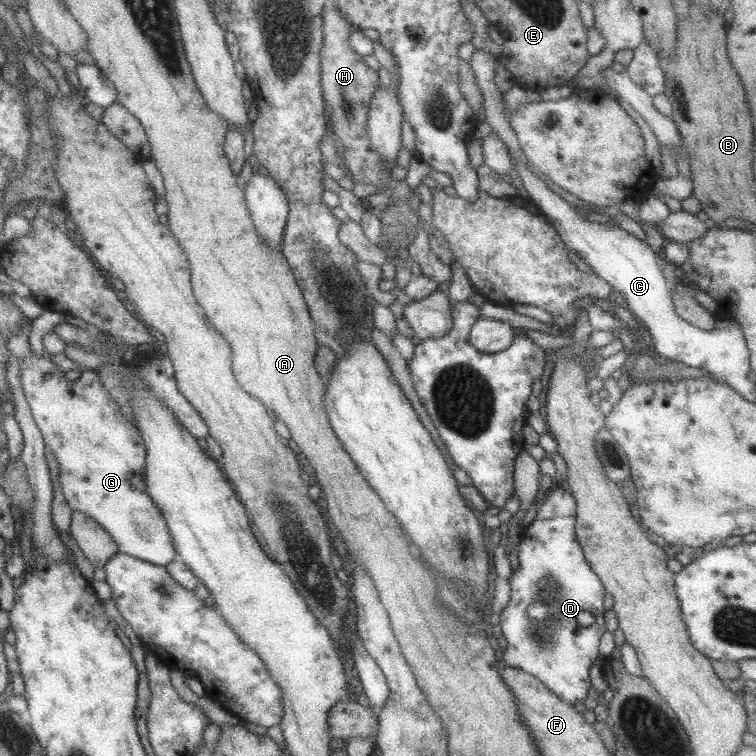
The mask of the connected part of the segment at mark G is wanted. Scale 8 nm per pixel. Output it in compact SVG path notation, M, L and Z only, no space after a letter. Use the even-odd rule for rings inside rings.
M24 317L22 327L17 334L9 334L6 340L8 352L15 356L19 368L19 380L29 406L31 416L42 434L44 445L53 453L59 467L59 488L62 488L63 498L70 510L79 510L93 518L117 545L118 552L139 558L157 566L165 566L175 558L173 539L167 531L165 519L161 511L153 505L145 491L145 460L146 448L133 422L129 421L119 405L115 403L94 369L81 371L74 381L65 379L65 373L51 361L47 353L41 356L33 355L27 344L30 333L29 321Z

